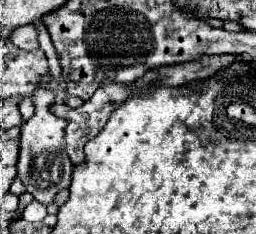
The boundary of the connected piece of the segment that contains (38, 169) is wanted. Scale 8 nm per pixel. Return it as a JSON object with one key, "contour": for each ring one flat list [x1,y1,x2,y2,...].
{"contour":[[37,88,31,94,31,102,35,106,35,114,21,124,21,144,19,144,19,162,17,174,27,188,27,192,41,204,51,204,55,194,61,188,69,188,73,164,69,156,65,156,65,120,53,116,49,112,49,104,53,104,53,90]]}

